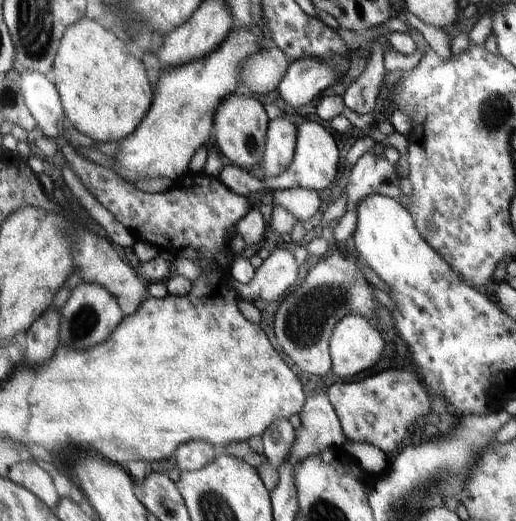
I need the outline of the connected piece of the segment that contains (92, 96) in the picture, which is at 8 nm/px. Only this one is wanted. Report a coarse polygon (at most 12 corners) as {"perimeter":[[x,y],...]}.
{"perimeter":[[84,16],[52,65],[70,129],[131,135],[153,101],[141,57]]}

